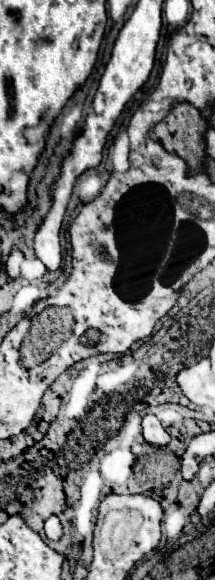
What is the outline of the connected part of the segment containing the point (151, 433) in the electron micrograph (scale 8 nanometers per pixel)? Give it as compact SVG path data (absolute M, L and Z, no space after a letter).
M153 414L143 416L141 430L143 430L143 440L149 446L167 446L167 430L161 426L161 422Z

